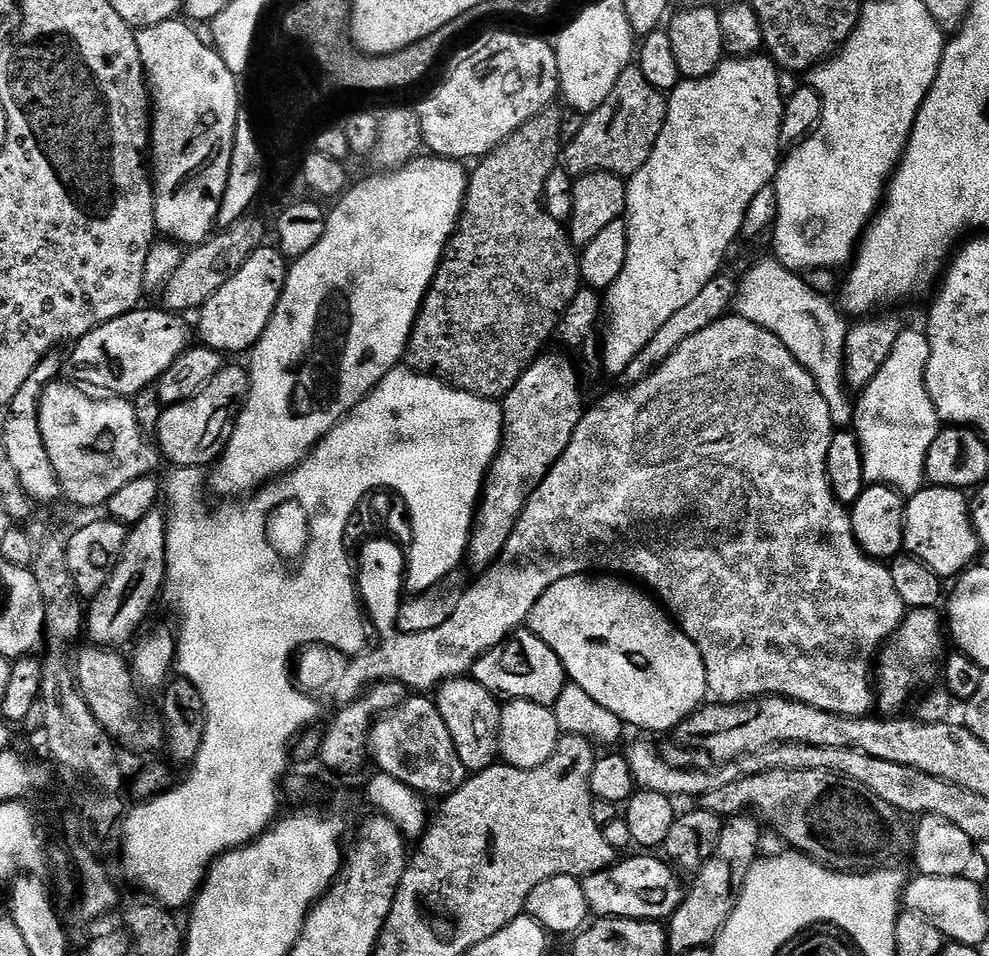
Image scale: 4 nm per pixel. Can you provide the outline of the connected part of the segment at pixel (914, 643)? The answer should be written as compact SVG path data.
M933 608L909 609L892 639L877 653L876 708L881 715L894 716L901 713L898 711L907 704L916 686L927 678L932 666L941 661L945 635L944 624L938 613Z

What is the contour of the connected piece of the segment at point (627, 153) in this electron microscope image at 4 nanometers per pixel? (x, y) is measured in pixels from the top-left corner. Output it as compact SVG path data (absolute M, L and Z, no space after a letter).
M639 65L625 67L608 98L585 117L582 131L565 145L563 167L574 178L598 170L614 172L623 178L633 176L646 164L660 136L667 110L667 97L646 80Z

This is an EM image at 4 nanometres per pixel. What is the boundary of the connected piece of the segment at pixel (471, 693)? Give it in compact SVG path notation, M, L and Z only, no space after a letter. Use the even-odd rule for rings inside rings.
M471 678L447 680L435 689L434 699L442 714L442 722L446 722L450 730L450 738L454 738L454 746L458 750L458 758L462 758L462 766L466 766L469 773L474 773L497 763L500 754L498 730L501 701Z

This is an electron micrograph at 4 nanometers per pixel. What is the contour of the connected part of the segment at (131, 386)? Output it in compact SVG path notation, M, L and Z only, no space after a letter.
M144 308L134 309L121 315L108 323L104 323L86 333L71 347L70 356L67 355L65 361L65 375L74 382L89 386L88 384L100 388L108 394L117 397L132 398L137 393L151 387L168 371L179 355L184 353L189 347L188 328L183 321L184 318L177 313L173 313L164 308L159 310L144 310Z

